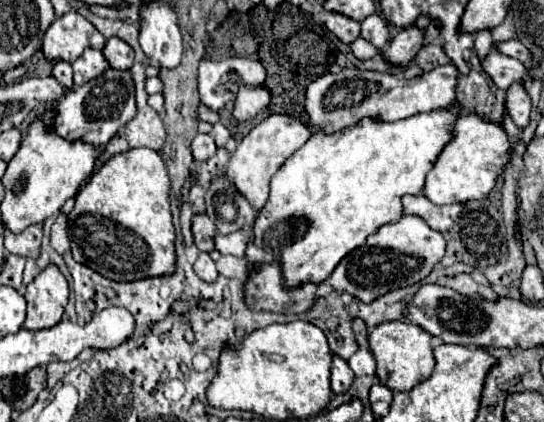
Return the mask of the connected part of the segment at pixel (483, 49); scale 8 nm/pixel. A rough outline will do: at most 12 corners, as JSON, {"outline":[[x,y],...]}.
{"outline":[[489,31],[475,35],[475,51],[481,59],[493,49]]}

